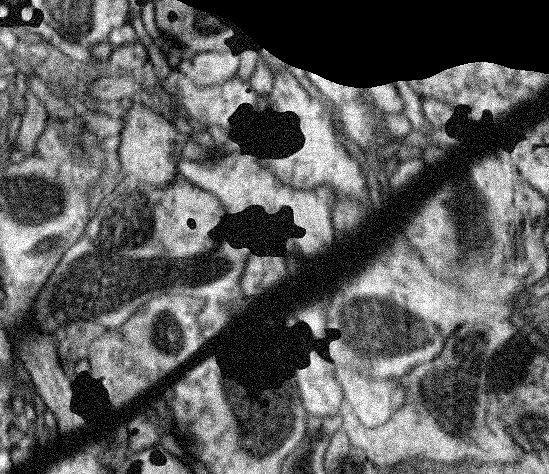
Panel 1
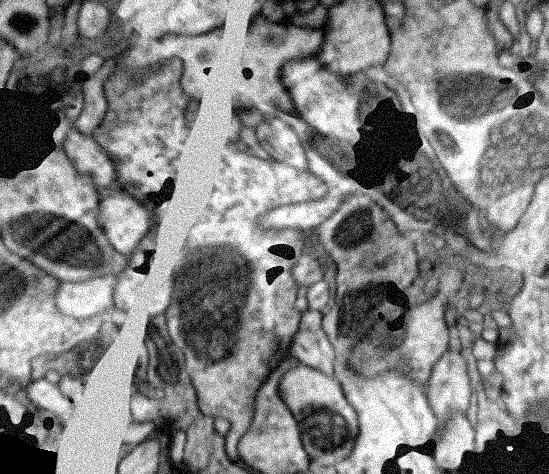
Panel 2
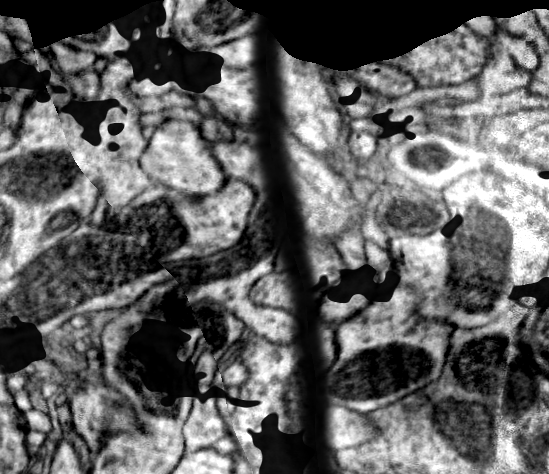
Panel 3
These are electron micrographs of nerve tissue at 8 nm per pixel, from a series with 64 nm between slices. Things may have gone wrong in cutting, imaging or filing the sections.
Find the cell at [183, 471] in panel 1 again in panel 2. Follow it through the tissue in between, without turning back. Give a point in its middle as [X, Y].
[329, 424]

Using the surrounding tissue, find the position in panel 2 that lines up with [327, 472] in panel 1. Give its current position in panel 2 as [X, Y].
[142, 367]

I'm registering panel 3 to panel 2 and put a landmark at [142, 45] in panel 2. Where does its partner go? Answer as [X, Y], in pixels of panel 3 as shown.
[303, 171]

